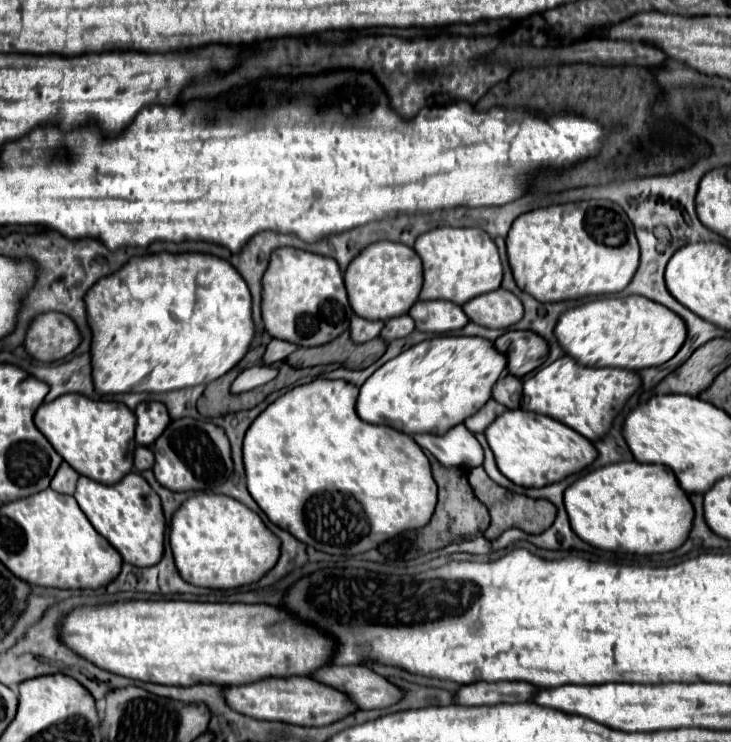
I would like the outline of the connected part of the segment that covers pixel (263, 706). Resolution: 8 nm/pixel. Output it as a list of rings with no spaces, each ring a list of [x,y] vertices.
[[[305,676],[263,678],[245,686],[243,684],[225,686],[223,696],[227,704],[233,706],[235,712],[243,712],[245,716],[251,716],[257,720],[289,722],[289,724],[299,724],[299,726],[327,726],[357,710],[355,704],[351,704],[351,700],[347,700],[347,696],[343,696],[341,692],[327,688],[323,684],[317,684],[315,680],[305,678]]]

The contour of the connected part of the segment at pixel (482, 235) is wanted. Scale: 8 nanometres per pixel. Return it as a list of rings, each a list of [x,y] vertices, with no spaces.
[[[435,228],[421,234],[415,242],[415,252],[419,252],[425,270],[425,284],[421,290],[421,300],[449,300],[455,304],[465,304],[467,300],[493,292],[501,286],[503,266],[499,252],[491,236],[481,228]]]

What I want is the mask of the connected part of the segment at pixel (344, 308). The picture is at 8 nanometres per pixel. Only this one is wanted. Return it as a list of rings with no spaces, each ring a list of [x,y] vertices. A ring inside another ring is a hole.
[[[277,248],[263,276],[263,322],[273,338],[297,346],[323,346],[349,328],[353,310],[347,300],[339,264],[333,258]]]

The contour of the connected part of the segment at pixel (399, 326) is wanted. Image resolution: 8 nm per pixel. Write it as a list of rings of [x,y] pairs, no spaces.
[[[405,314],[405,316],[397,316],[397,318],[387,320],[385,328],[381,332],[381,338],[385,342],[389,342],[389,340],[397,340],[397,338],[409,336],[413,330],[415,330],[415,322],[411,320],[409,314]]]

